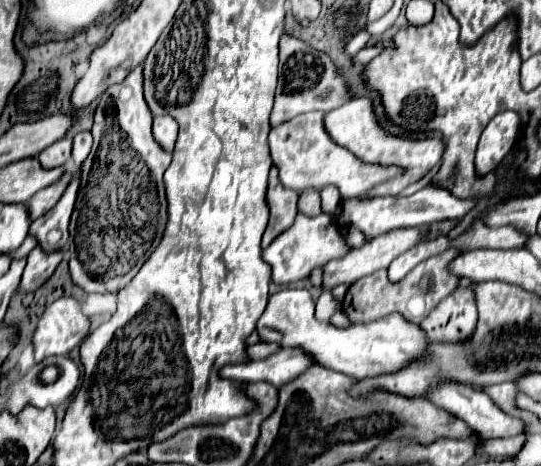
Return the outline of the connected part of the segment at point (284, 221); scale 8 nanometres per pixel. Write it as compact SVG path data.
M273 165L269 175L269 189L267 189L267 203L271 209L269 225L263 235L263 249L277 237L281 231L285 231L289 225L293 225L297 213L299 213L299 193L293 189L285 189L279 181L279 171Z

